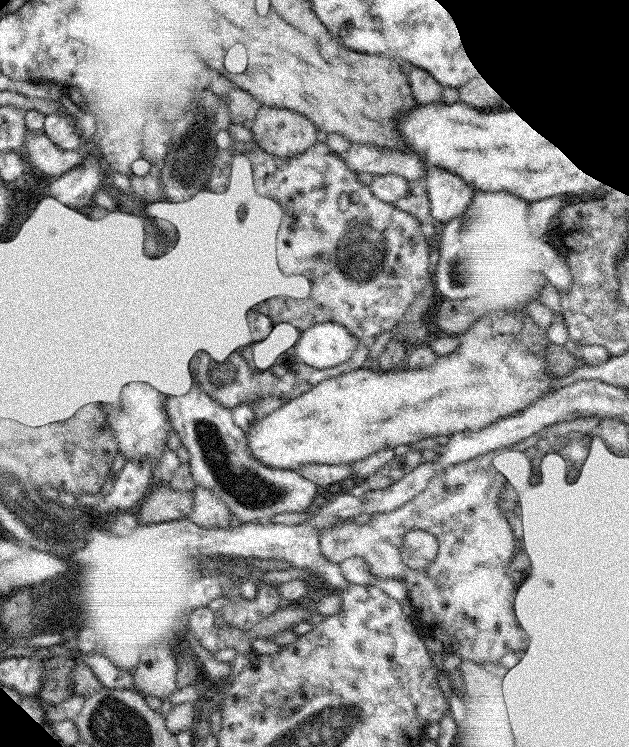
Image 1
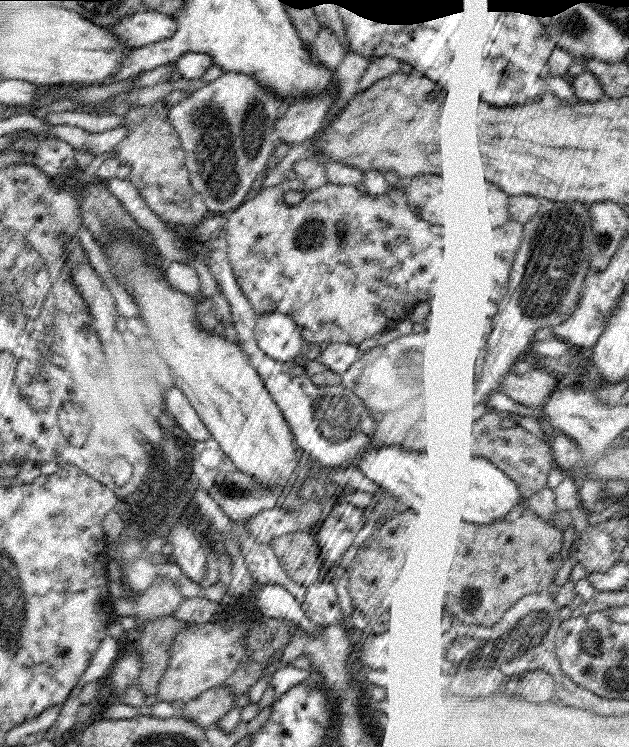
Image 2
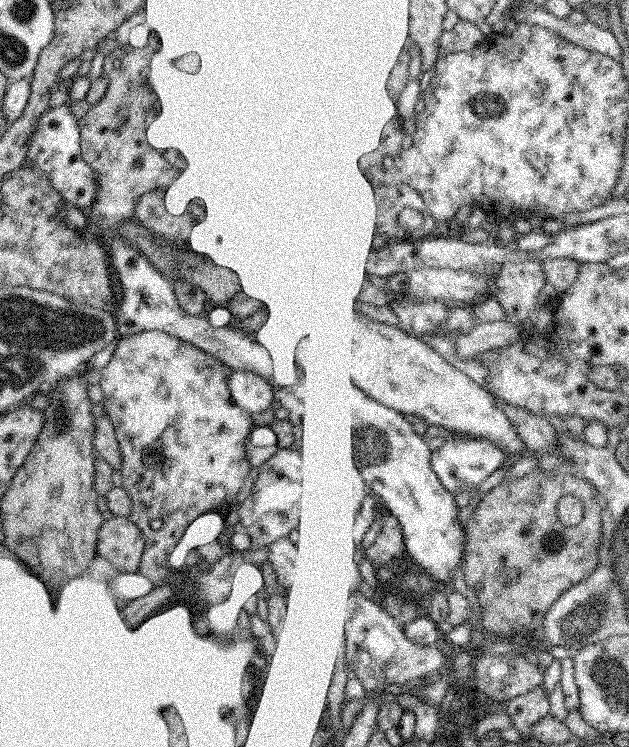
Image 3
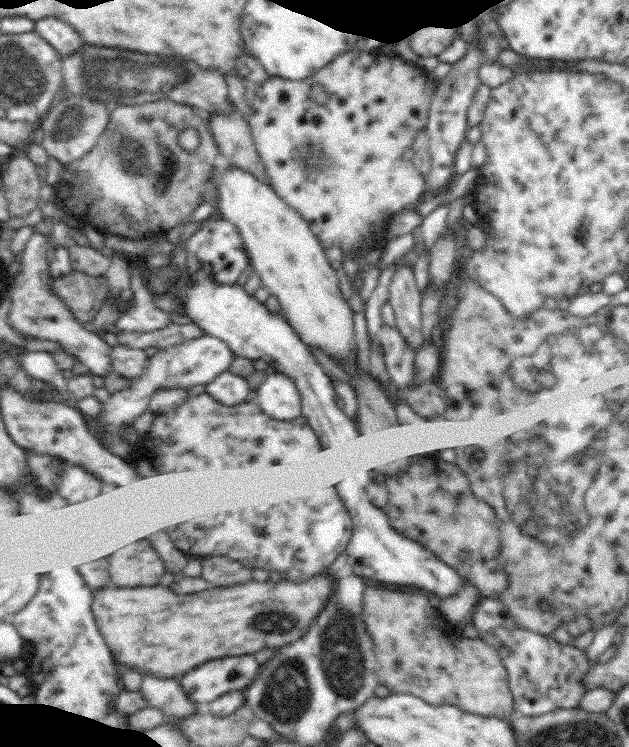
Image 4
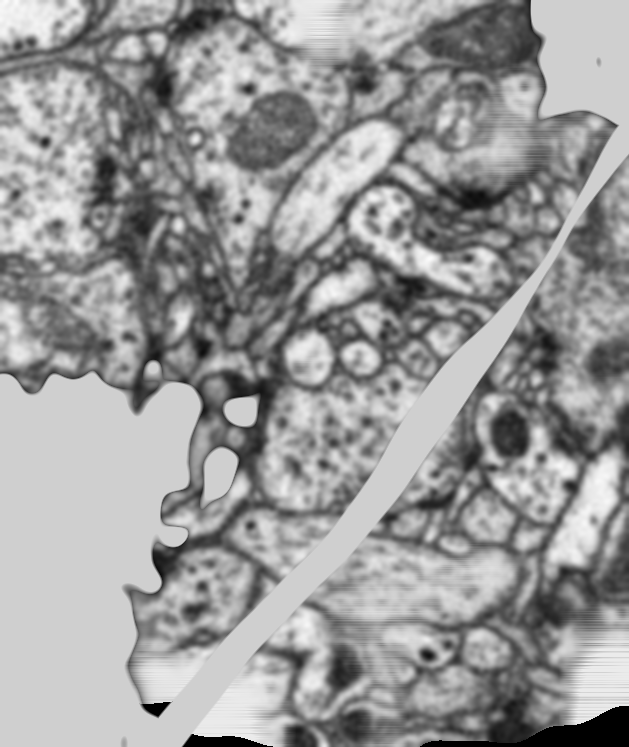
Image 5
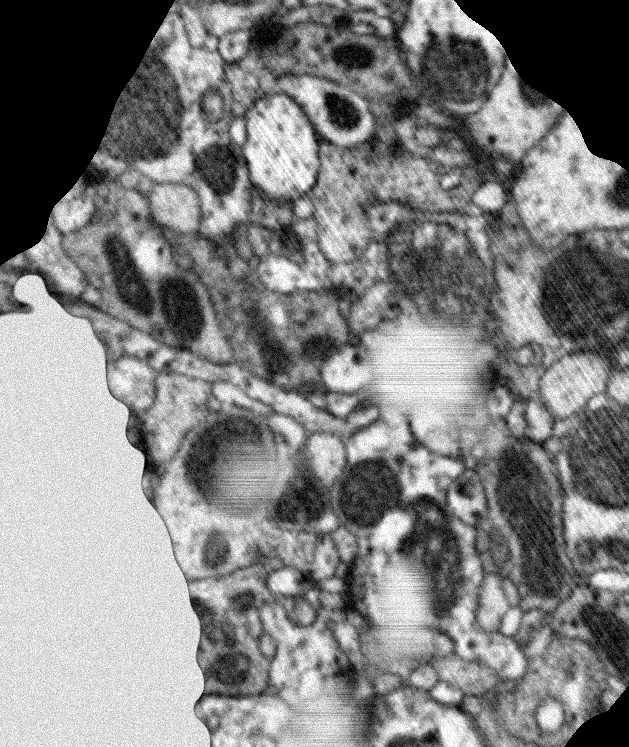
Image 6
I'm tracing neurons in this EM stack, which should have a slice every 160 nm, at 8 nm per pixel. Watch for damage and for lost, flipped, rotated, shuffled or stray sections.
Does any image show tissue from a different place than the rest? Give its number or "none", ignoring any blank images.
6

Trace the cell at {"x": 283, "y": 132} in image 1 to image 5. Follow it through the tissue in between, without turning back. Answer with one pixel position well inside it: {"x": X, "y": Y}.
{"x": 488, "y": 517}

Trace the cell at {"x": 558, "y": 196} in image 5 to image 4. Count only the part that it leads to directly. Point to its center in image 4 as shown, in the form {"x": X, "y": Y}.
{"x": 35, "y": 314}

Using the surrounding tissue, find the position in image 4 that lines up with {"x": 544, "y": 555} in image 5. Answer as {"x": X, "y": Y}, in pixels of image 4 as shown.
{"x": 90, "y": 597}

